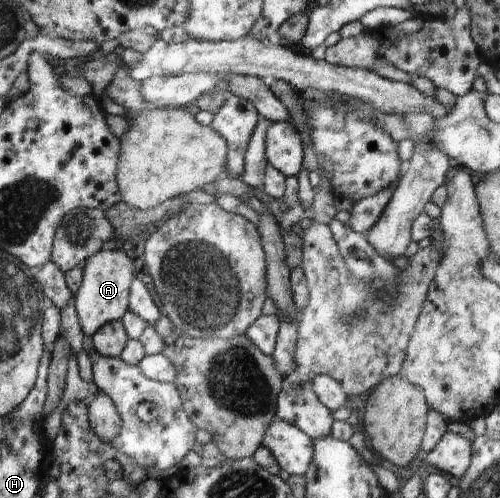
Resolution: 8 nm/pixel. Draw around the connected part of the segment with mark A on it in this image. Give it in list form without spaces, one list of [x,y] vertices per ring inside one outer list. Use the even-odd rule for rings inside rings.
[[[120,249],[96,252],[86,260],[82,283],[73,294],[81,330],[93,336],[107,323],[118,322],[130,310],[130,288],[133,286],[133,262]]]

